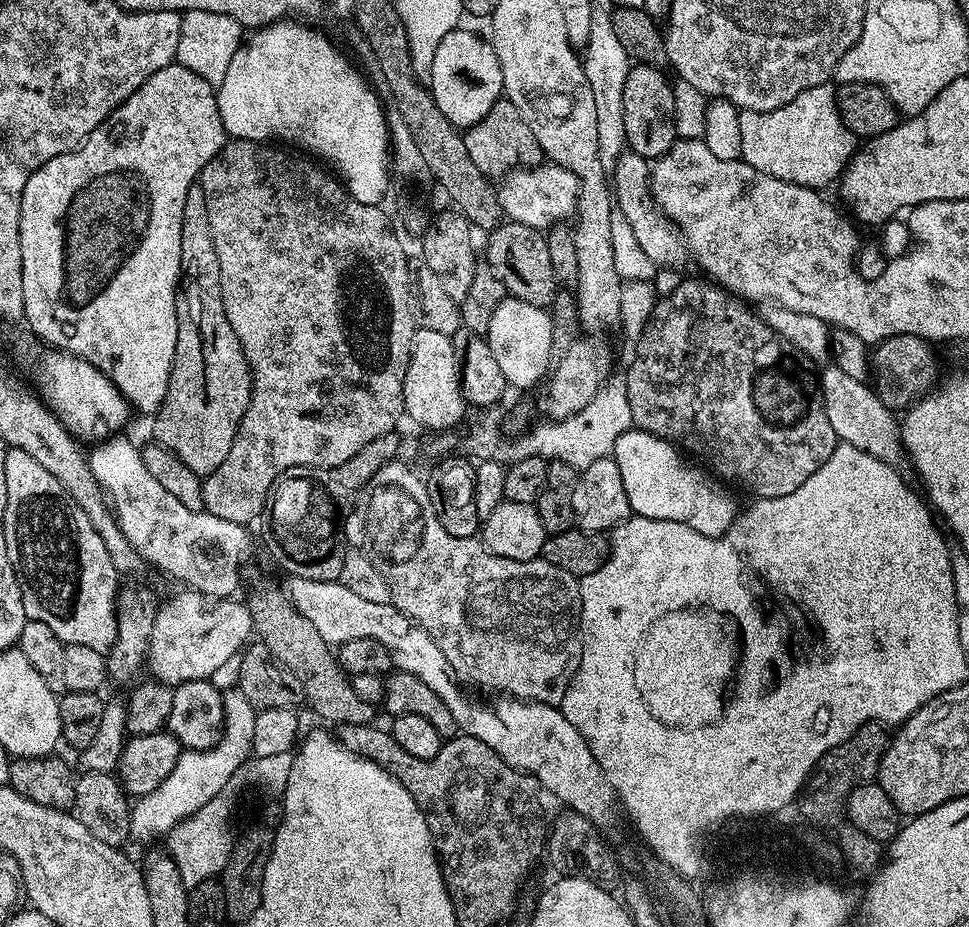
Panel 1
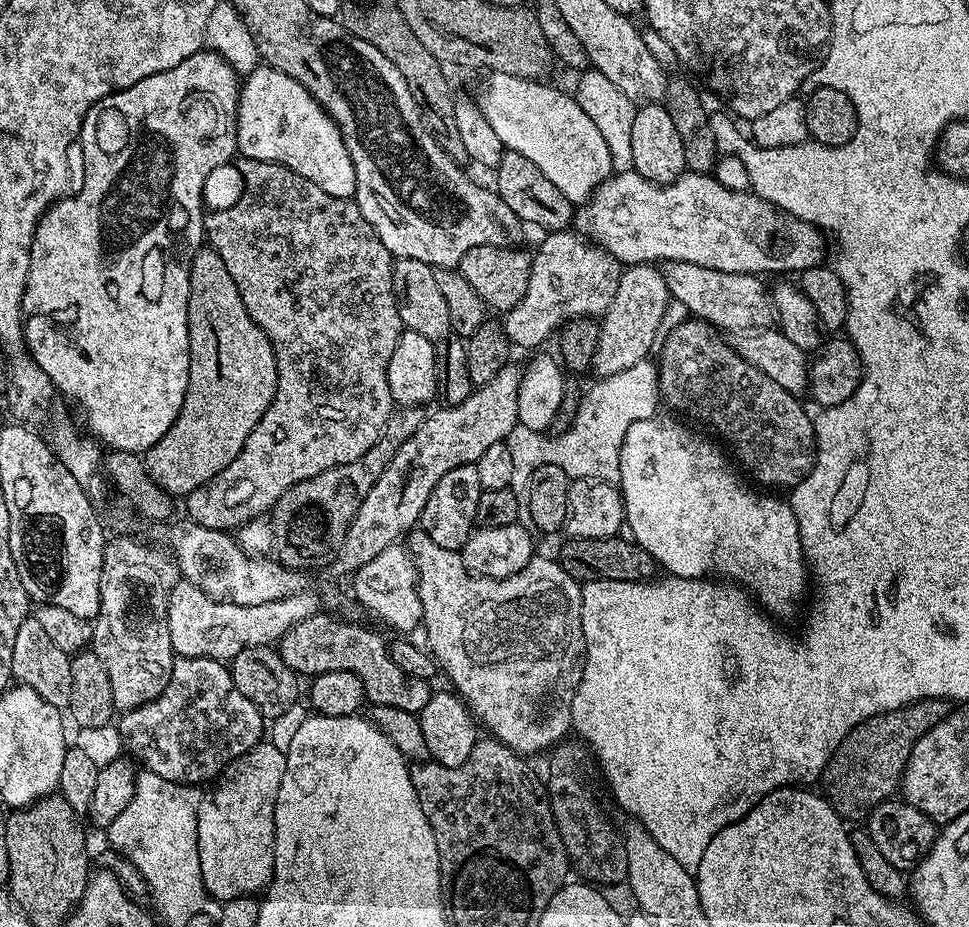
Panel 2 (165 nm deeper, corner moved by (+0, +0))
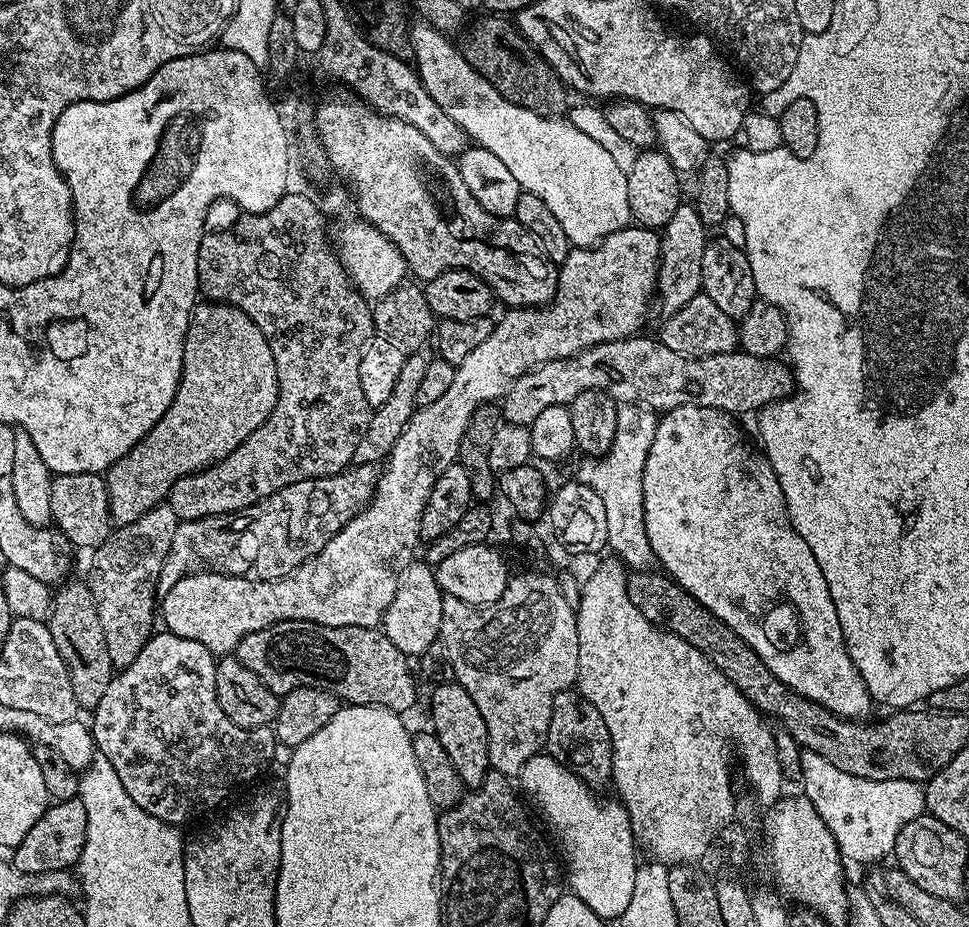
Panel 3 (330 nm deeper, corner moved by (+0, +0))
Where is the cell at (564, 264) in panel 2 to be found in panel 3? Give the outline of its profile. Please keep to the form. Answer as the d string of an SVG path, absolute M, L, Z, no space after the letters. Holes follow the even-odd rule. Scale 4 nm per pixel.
M629 226L618 230L614 234L610 234L607 238L601 240L595 248L572 248L568 253L568 257L558 268L555 300L534 308L514 308L505 311L505 316L500 321L497 319L493 323L490 338L486 338L486 342L479 344L462 363L456 365L454 383L450 385L450 390L446 390L446 394L442 394L442 398L438 398L438 402L430 402L430 406L425 408L417 407L416 412L412 415L410 422L406 426L406 430L402 430L402 438L398 438L398 442L394 442L394 450L389 452L386 457L388 469L385 467L380 473L380 480L376 483L376 494L373 496L372 502L365 506L338 534L334 534L334 538L330 538L330 542L326 542L326 546L322 546L322 550L318 555L312 556L305 564L293 570L288 576L283 576L277 580L252 580L249 576L229 576L227 572L213 572L211 570L194 572L190 576L184 576L178 582L174 582L174 586L170 586L170 590L163 593L162 599L159 601L159 615L161 617L164 615L164 624L168 627L165 629L171 635L181 636L182 638L194 638L194 642L202 642L202 646L206 646L206 650L210 650L214 654L232 654L235 653L238 642L242 642L242 638L246 638L246 634L254 634L254 630L266 630L266 626L274 626L278 622L286 622L287 620L314 622L322 626L377 627L383 621L390 602L394 602L394 593L398 590L398 582L402 578L402 574L414 563L415 556L412 555L415 554L416 547L418 547L418 552L422 544L420 539L422 510L426 510L426 502L430 498L430 490L434 490L434 482L452 464L457 463L460 455L462 434L466 434L466 426L470 422L474 410L478 410L483 404L503 401L504 395L510 390L512 383L518 378L522 378L522 374L526 374L530 369L538 367L539 364L545 364L551 360L570 358L599 344L614 342L615 340L625 340L627 336L637 335L643 329L640 327L643 326L644 319L648 316L648 303L651 300L653 303L654 293L656 292L656 276L660 272L660 238L661 233L655 228Z

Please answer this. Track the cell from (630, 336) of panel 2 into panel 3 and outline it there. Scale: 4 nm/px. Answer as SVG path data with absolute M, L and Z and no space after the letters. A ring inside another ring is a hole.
M682 202L678 210L674 210L674 218L665 224L660 238L660 272L656 276L656 292L658 304L671 314L682 310L690 298L701 295L702 289L702 254L706 243L706 225L698 218L695 203Z

